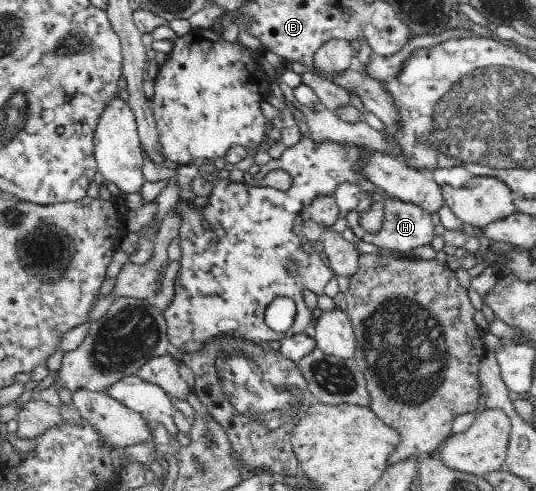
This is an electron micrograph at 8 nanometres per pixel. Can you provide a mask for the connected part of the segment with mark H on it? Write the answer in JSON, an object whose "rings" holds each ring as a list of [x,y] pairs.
{"rings":[[[387,196],[382,200],[385,204],[385,224],[384,229],[375,236],[369,236],[369,234],[365,234],[365,231],[361,230],[358,218],[359,212],[353,210],[347,213],[348,228],[353,231],[357,241],[365,242],[378,248],[393,249],[401,252],[409,252],[417,247],[431,245],[436,233],[430,213],[427,210],[420,205],[403,201],[395,196]]]}

